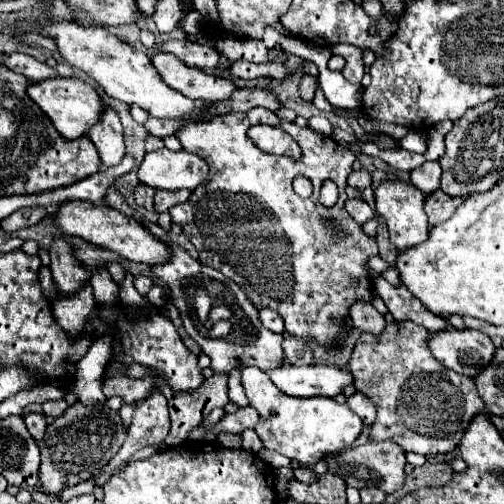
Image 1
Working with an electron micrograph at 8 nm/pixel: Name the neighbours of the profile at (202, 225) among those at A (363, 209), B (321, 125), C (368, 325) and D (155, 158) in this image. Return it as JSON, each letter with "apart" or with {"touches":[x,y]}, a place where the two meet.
{"A":{"touches":[350,216]},"B":{"touches":[317,132]},"C":{"touches":[353,303]},"D":{"touches":[204,161]}}

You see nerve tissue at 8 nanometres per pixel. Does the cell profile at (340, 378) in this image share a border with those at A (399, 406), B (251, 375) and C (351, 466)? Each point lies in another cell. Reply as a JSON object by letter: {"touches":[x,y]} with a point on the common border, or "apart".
{"A":{"touches":[352,374]},"B":{"touches":[293,395]},"C":"apart"}

